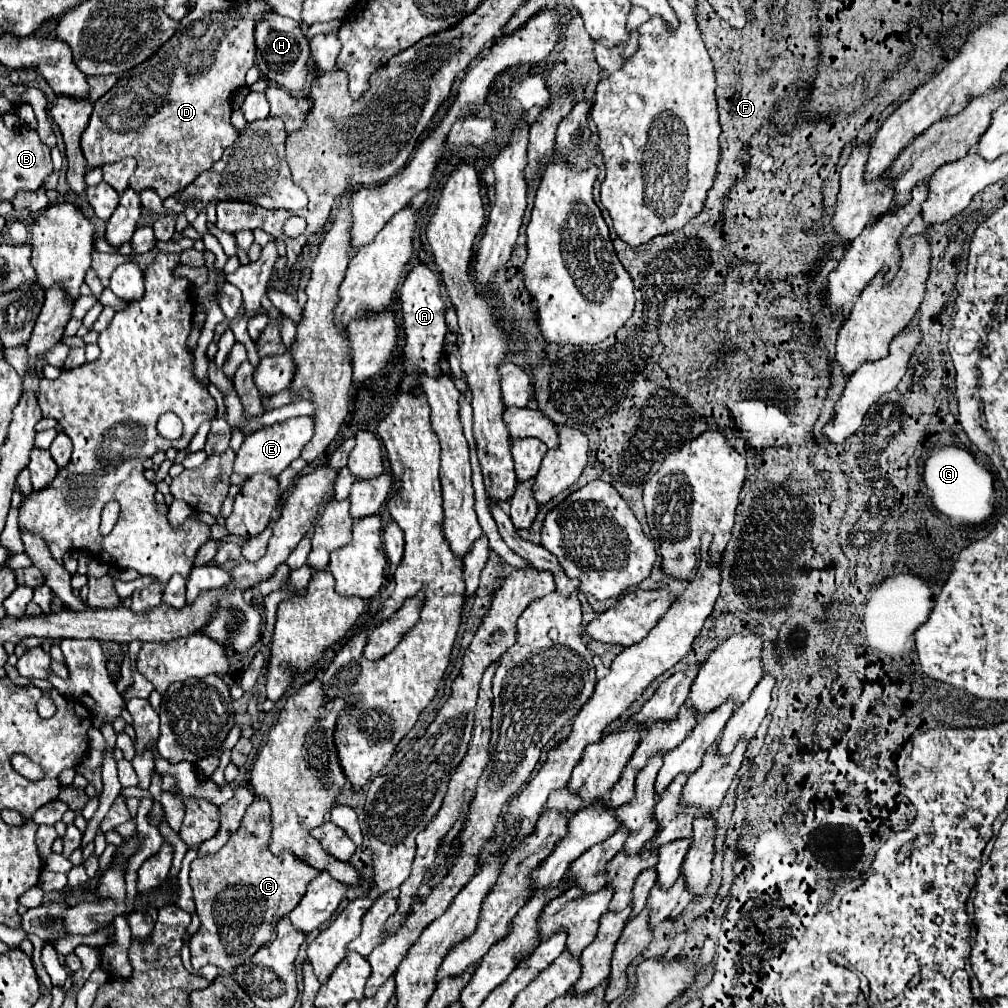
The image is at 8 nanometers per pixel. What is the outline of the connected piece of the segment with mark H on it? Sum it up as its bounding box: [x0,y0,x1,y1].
[255,13,309,91]

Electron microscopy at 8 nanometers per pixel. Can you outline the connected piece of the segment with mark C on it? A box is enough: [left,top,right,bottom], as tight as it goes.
[189,797,321,975]

